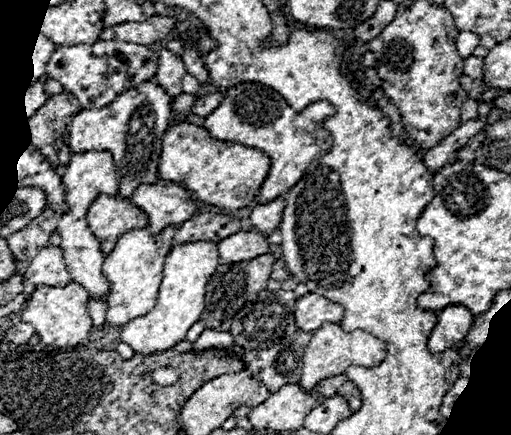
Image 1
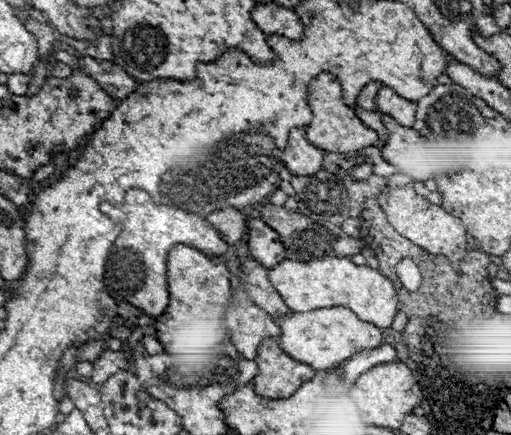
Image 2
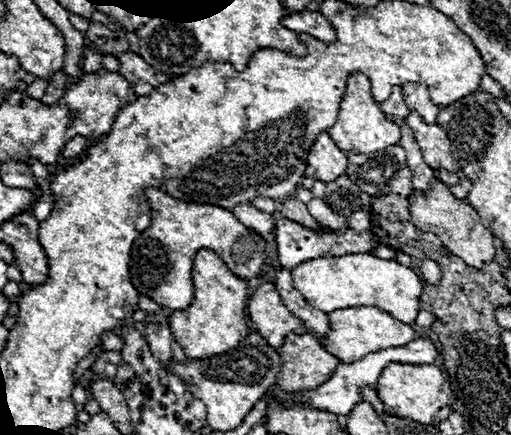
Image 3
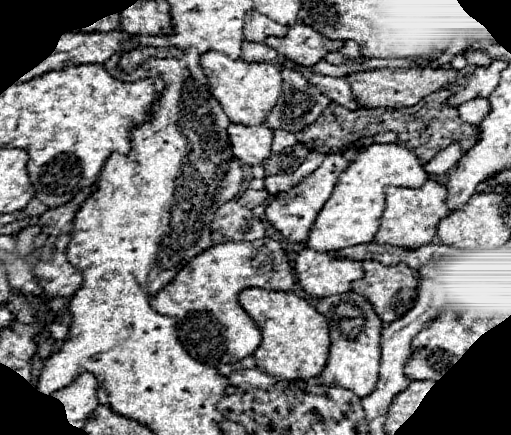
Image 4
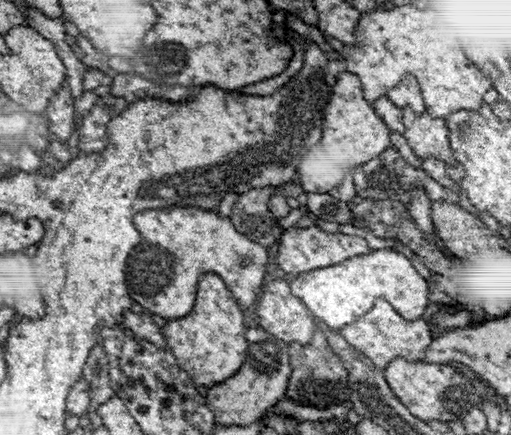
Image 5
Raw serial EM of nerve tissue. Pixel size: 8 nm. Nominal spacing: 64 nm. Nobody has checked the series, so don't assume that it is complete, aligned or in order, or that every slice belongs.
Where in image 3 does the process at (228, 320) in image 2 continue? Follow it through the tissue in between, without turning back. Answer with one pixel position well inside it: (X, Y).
(274, 321)

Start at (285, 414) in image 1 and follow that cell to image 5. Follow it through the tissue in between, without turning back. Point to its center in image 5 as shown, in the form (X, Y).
(428, 138)

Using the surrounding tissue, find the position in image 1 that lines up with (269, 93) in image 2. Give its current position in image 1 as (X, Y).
(382, 301)

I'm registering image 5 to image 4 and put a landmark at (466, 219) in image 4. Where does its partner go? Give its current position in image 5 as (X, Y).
(416, 377)

